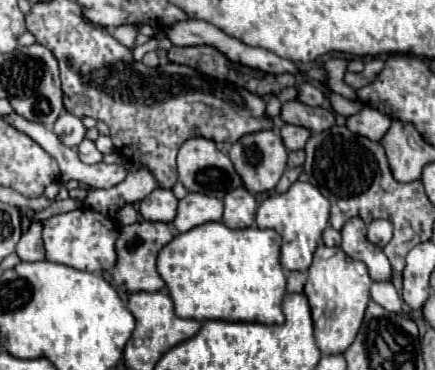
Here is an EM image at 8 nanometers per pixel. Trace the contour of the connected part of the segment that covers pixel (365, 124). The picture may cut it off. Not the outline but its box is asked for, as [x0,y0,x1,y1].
[347,107,391,141]

